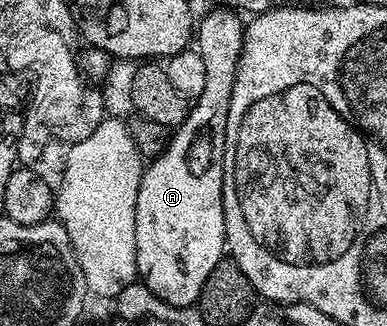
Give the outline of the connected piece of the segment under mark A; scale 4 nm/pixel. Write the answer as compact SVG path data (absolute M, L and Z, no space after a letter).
M189 108L186 119L175 126L168 146L147 162L138 189L138 207L134 215L136 228L136 272L144 280L147 292L173 309L195 306L200 292L214 267L225 256L224 214L224 151L229 136L228 110Z

